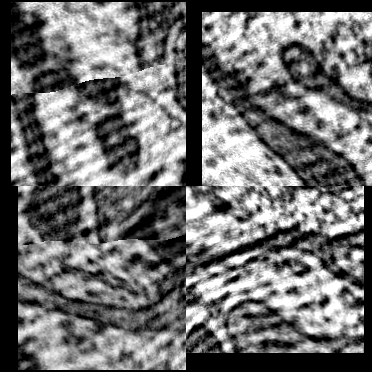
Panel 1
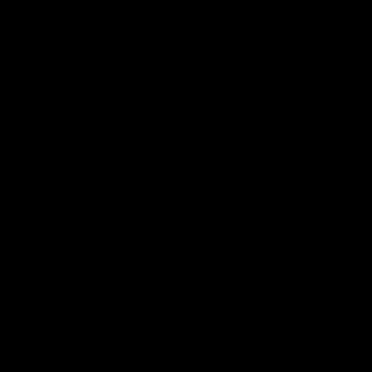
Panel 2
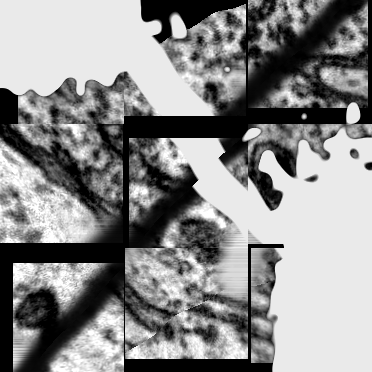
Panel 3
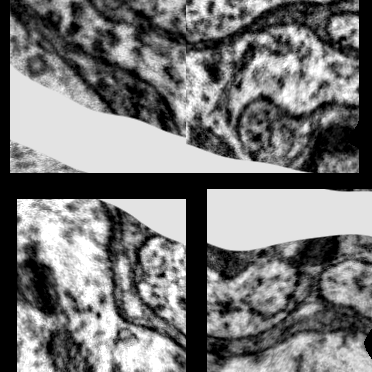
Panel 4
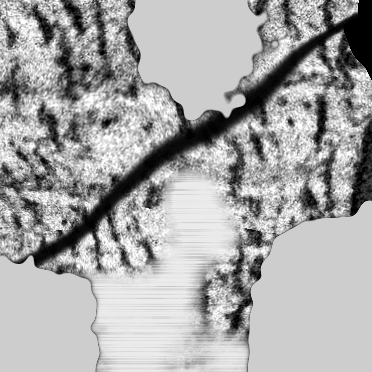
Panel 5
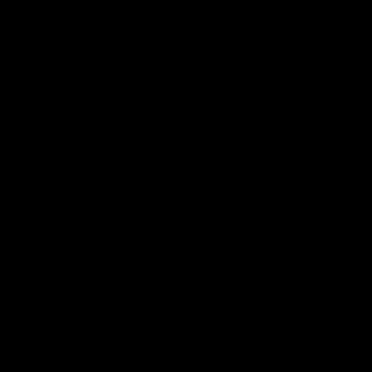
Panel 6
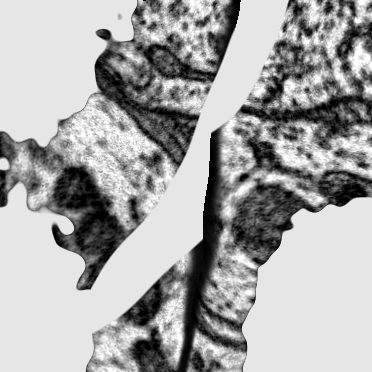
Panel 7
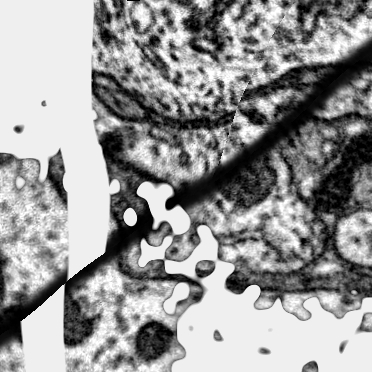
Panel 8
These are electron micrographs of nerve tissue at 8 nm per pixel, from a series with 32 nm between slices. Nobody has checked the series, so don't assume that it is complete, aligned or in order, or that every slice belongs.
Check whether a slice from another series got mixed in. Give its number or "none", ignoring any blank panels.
5

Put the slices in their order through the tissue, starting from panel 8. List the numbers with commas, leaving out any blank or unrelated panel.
8, 4, 1, 7, 3

